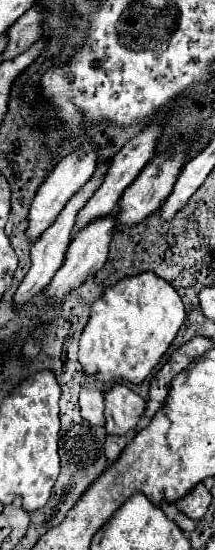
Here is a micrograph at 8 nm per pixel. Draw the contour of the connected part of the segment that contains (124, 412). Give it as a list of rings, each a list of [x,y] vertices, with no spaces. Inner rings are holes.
[[[112,384],[106,390],[106,432],[108,434],[126,434],[128,430],[136,428],[142,412],[144,412],[144,398],[126,388],[124,384]]]

